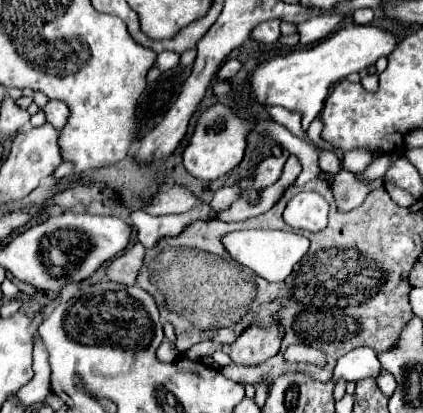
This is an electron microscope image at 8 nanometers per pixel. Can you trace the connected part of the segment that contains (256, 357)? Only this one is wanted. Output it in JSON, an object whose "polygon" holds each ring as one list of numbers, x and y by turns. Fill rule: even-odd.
{"polygon":[[259,325,249,327,235,343,223,345,221,349,237,365,259,365,279,351,283,329,271,325,269,329,259,329]]}

